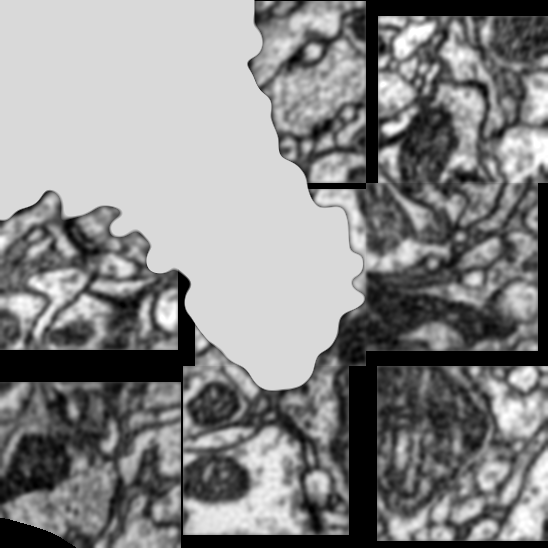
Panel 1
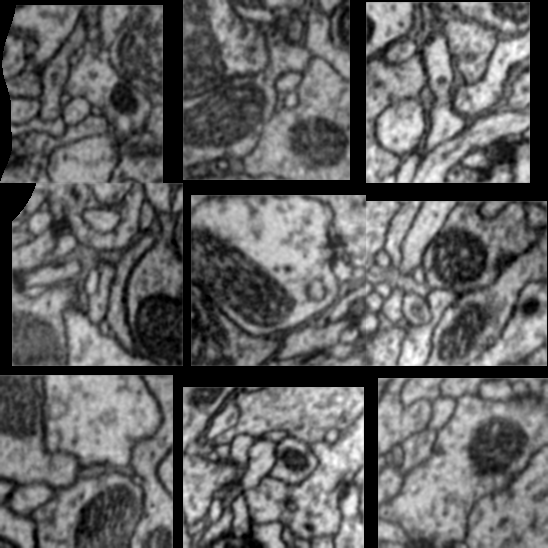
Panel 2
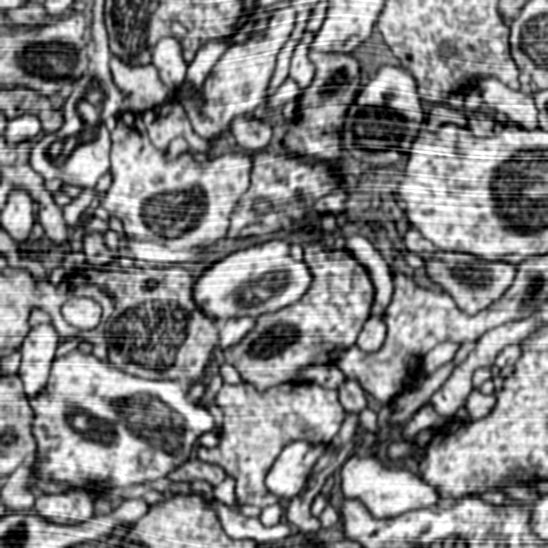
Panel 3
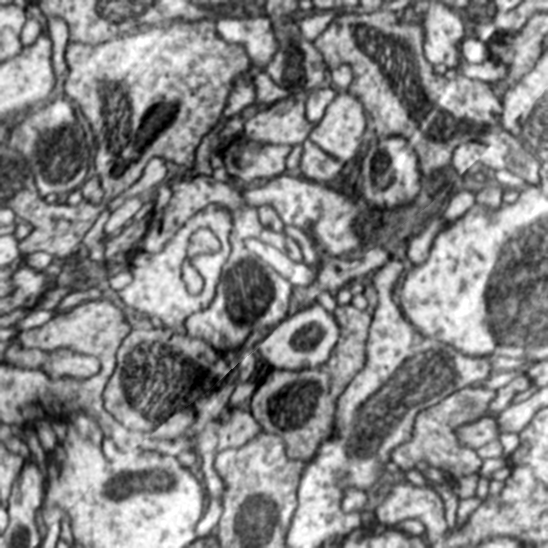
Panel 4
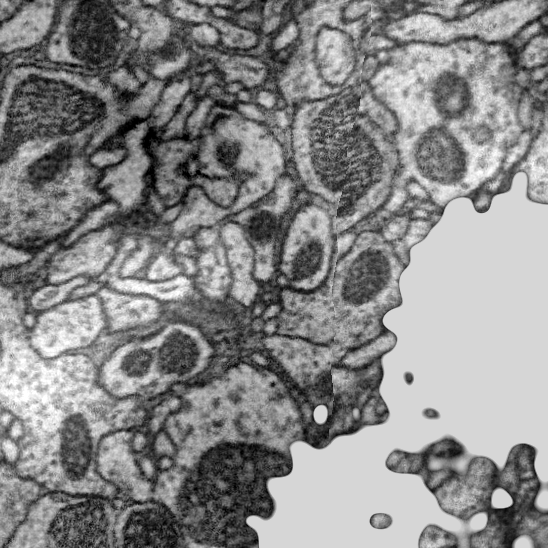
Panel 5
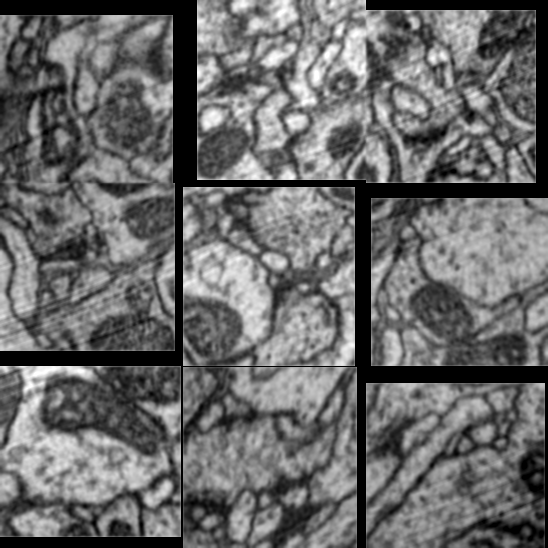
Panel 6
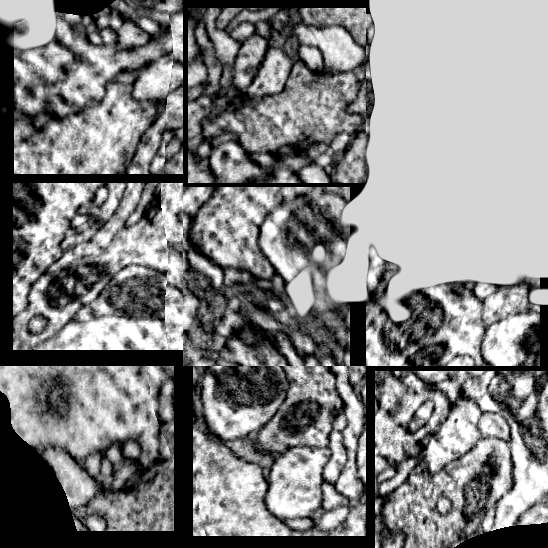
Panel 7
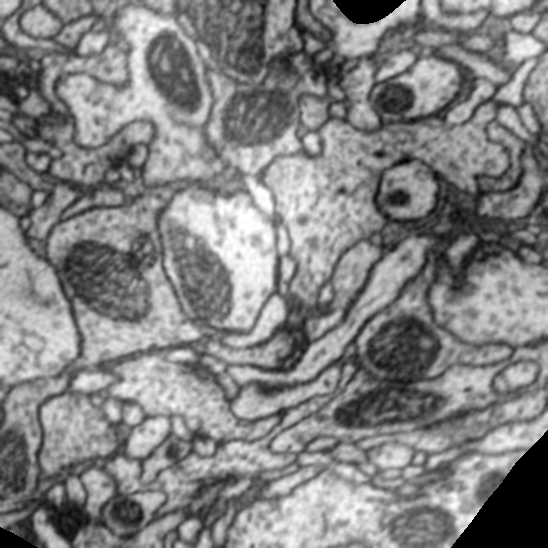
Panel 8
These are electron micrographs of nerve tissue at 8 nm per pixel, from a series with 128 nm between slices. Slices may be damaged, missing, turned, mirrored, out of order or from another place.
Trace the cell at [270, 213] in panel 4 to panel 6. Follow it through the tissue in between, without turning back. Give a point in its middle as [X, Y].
[273, 140]

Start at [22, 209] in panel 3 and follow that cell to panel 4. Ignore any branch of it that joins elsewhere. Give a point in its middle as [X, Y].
[3, 250]

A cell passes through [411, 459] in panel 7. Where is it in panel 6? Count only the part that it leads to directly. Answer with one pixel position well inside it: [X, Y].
[273, 61]

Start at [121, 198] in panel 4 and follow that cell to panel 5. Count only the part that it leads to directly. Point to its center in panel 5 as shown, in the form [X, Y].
[104, 158]

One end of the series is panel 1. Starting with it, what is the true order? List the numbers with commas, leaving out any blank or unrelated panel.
1, 2, 8, 6, 7, 3, 5, 4

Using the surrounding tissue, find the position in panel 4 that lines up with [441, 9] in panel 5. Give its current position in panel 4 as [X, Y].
[5, 492]

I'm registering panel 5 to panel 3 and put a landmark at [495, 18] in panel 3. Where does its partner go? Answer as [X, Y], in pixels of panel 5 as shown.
[52, 479]

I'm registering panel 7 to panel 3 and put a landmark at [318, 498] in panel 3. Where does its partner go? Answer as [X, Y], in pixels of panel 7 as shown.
[232, 51]

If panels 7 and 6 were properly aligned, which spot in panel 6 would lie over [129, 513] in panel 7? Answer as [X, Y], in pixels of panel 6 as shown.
[457, 109]

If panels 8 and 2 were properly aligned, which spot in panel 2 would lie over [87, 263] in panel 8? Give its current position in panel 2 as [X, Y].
[159, 322]

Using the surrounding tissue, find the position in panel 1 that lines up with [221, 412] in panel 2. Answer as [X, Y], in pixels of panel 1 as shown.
[417, 110]

